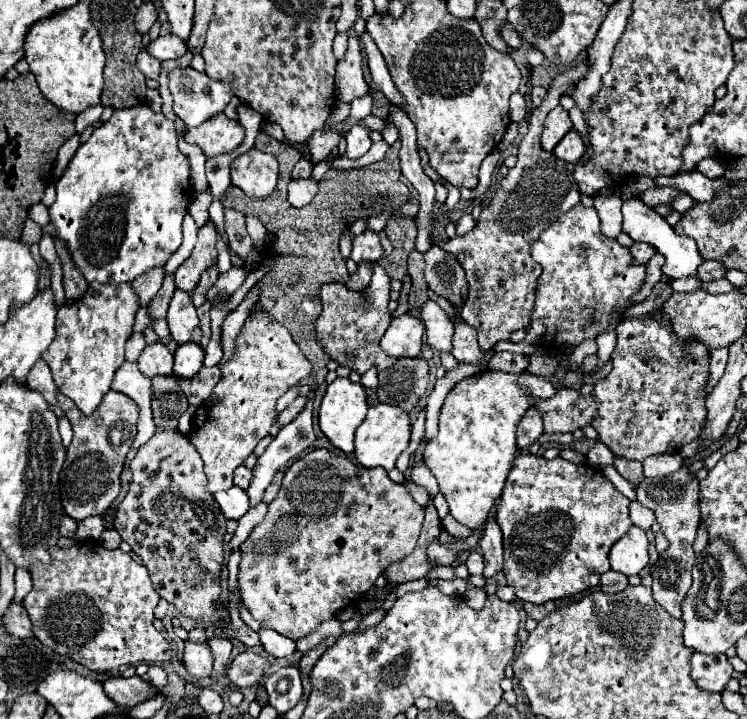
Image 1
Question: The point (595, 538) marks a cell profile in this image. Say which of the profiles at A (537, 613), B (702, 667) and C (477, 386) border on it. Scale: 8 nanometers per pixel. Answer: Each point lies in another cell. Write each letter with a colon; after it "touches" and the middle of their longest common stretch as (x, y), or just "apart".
A: touches (538, 604)
B: apart
C: touches (505, 481)

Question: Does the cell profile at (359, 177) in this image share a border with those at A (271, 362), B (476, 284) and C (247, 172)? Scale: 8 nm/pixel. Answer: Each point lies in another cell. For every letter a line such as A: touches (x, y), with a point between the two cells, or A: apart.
A: touches (290, 335)
B: apart
C: touches (247, 194)

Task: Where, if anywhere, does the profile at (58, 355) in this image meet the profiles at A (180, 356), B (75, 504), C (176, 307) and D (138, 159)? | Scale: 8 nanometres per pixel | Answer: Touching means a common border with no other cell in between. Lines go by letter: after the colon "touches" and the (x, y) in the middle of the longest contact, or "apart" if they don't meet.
A: apart
B: touches (68, 396)
C: apart
D: touches (110, 283)

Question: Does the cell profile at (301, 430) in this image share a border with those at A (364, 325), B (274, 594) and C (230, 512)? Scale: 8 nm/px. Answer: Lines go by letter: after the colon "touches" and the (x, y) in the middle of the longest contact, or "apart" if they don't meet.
A: apart
B: touches (296, 458)
C: touches (248, 499)

